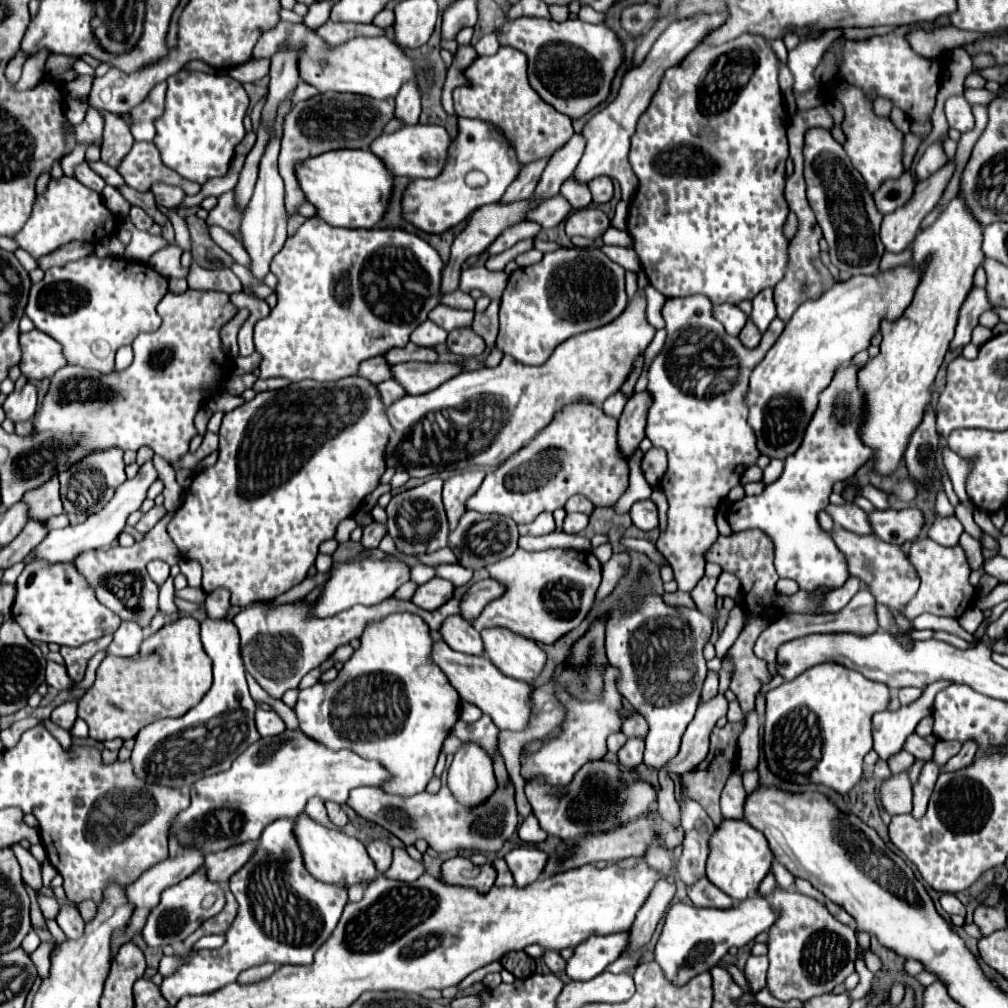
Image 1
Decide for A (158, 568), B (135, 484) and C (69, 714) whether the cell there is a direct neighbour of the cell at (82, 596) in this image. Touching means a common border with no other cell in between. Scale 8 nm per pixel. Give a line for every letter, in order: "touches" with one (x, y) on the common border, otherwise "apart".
A: apart
B: touches (47, 561)
C: apart

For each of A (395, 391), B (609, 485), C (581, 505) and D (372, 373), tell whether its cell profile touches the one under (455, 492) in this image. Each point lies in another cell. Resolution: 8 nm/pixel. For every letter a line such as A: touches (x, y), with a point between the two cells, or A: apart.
A: apart
B: touches (475, 491)
C: apart
D: apart

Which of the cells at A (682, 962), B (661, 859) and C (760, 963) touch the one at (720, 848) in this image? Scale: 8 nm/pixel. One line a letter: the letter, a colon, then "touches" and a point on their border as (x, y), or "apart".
A: touches (747, 898)
B: apart
C: apart

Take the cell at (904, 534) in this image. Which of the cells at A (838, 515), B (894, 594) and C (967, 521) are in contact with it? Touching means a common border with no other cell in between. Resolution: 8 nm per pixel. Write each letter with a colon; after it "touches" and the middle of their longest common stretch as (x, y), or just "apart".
A: touches (869, 524)
B: touches (885, 540)
C: apart

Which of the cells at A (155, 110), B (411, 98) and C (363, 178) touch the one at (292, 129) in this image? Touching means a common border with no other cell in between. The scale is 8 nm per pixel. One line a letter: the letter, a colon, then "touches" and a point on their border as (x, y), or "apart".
A: apart
B: touches (394, 107)
C: touches (317, 156)

